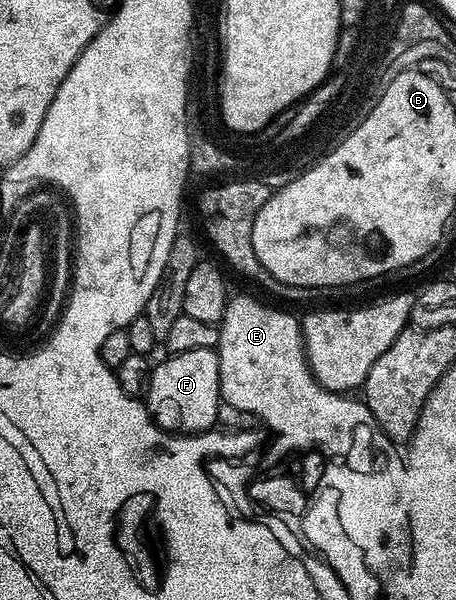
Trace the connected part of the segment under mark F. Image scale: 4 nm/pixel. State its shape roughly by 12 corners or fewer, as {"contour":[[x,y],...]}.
{"contour":[[186,350],[152,370],[146,407],[166,432],[213,427],[220,357]]}

